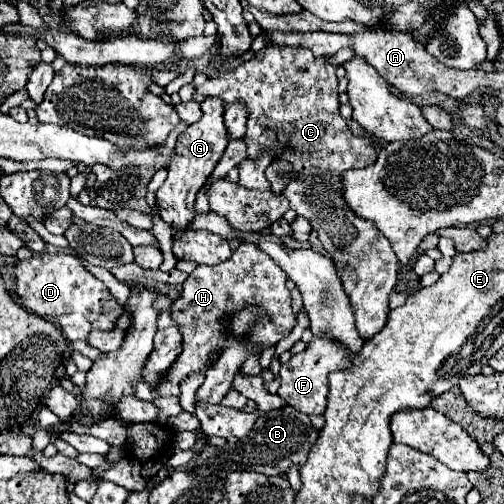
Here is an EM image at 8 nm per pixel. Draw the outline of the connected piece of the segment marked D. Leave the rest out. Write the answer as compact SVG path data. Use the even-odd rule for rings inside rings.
M33 253L29 261L19 261L15 265L13 297L25 311L35 313L39 317L83 313L91 321L93 329L99 331L115 329L115 321L123 313L109 289L89 271L85 271L79 257L71 253Z

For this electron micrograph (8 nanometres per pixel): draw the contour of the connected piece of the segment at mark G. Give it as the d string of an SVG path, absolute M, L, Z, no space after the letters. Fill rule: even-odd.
M209 97L201 103L201 111L203 111L203 117L189 125L177 139L177 145L175 145L175 157L171 159L167 171L167 179L165 183L159 187L159 191L155 193L157 195L157 209L159 209L159 215L163 217L163 221L167 221L169 225L175 225L179 229L187 229L189 221L195 217L195 211L193 211L193 203L195 203L195 197L199 193L199 189L207 183L207 177L211 175L211 171L215 169L217 161L221 159L227 143L229 143L229 135L227 135L227 129L223 125L223 101L217 97Z

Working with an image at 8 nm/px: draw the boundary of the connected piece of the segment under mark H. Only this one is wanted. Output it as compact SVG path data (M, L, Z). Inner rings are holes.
M239 243L233 255L219 265L195 267L195 271L183 283L181 297L175 301L175 321L179 321L179 331L183 335L183 351L179 361L175 361L175 365L171 365L167 371L167 377L153 389L155 397L179 397L181 381L185 381L191 373L213 365L211 357L213 353L225 349L223 335L231 333L229 323L239 309L261 307L265 311L263 317L255 319L247 333L247 341L251 341L251 345L267 349L287 337L295 327L295 313L291 311L291 299L285 281L287 275L283 269L271 257L267 257L267 253L247 243Z

